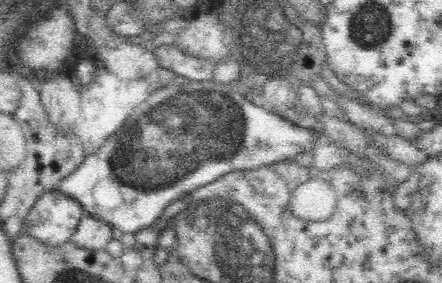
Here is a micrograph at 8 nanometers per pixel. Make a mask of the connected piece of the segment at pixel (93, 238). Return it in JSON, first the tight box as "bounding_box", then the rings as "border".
{"bounding_box":[70,209,119,249],"border":[[[83,209],[82,218],[70,240],[87,249],[106,249],[109,243],[119,236],[110,221]]]}

